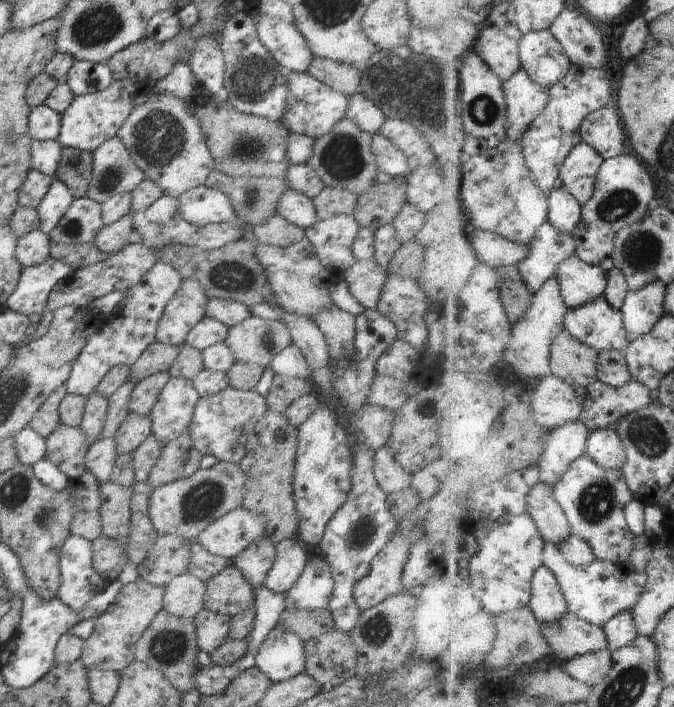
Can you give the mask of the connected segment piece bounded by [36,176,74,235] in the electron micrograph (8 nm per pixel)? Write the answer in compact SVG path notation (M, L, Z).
M56 176L50 184L48 193L42 198L37 207L37 214L40 220L39 230L46 235L57 226L57 223L69 210L74 198L70 188Z

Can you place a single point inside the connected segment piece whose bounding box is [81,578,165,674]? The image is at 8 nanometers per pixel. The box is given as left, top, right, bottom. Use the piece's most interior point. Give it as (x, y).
(110, 647)

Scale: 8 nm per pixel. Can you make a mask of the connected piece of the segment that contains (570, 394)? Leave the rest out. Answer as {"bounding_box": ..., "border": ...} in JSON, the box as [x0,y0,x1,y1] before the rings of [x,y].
{"bounding_box":[533,374,589,430],"border":[[[553,374],[543,378],[536,388],[535,398],[533,404],[538,421],[556,430],[566,422],[580,420],[589,392],[585,387],[578,388]]]}

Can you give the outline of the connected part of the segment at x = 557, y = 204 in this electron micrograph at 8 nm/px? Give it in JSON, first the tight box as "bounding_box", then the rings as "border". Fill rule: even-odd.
{"bounding_box":[549,183,583,235],"border":[[[559,183],[549,195],[551,202],[549,222],[560,231],[575,235],[580,222],[583,222],[583,204],[571,191]]]}

